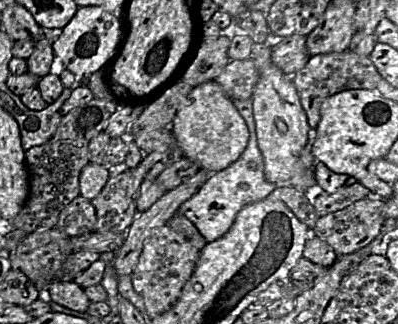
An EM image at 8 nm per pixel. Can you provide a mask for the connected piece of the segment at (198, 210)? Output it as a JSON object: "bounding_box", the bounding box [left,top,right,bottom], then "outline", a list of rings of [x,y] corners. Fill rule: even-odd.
{"bounding_box":[178,98,277,243],"outline":[[[252,98],[232,101],[247,124],[249,131],[247,146],[235,162],[212,175],[201,189],[178,209],[179,213],[186,216],[196,226],[207,243],[225,235],[243,207],[266,199],[277,187],[276,184],[269,182],[265,178],[264,159],[257,142]]]}

